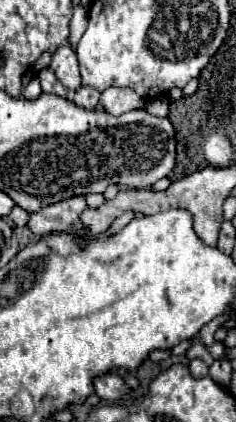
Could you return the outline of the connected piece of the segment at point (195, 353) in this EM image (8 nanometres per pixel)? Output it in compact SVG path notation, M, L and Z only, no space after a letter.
M198 337L194 339L194 343L192 343L192 347L188 349L186 357L188 357L188 359L200 359L200 361L204 361L206 365L212 365L212 363L214 363L214 357L204 349L204 343L202 343Z

